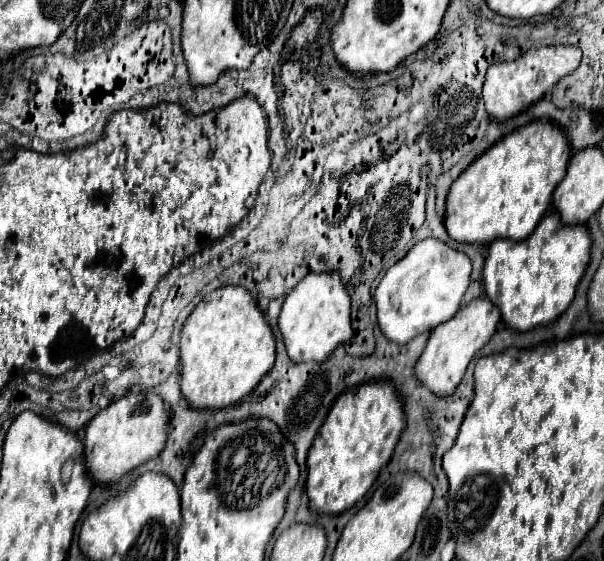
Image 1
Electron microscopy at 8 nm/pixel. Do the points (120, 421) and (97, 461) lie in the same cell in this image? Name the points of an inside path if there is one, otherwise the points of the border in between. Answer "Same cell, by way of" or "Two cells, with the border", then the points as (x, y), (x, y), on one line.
Same cell, by way of (116, 444)

